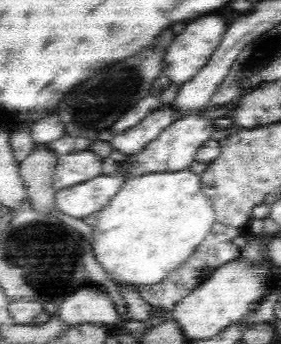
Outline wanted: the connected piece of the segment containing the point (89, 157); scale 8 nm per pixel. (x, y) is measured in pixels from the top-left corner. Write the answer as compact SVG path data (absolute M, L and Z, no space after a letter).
M92 150L59 156L54 168L54 190L58 191L102 174L102 161Z

